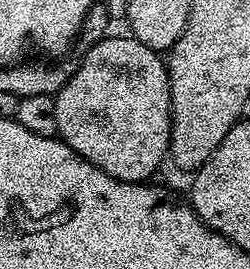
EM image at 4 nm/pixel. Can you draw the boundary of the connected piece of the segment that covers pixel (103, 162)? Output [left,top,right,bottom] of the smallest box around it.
[55,34,173,183]

